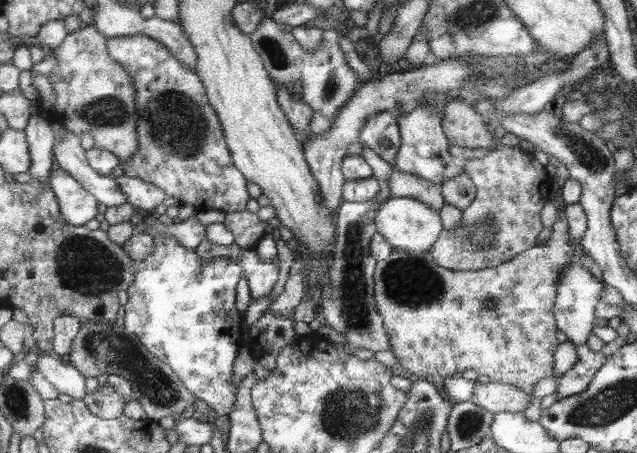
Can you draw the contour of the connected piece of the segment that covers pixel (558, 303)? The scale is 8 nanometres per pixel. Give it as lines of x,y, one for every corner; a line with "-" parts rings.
577,259
569,261
561,271
553,313
560,331
574,346
586,344
587,337
591,335
590,330
594,326
595,319
594,306
601,300
601,291
603,291
603,282
597,281

